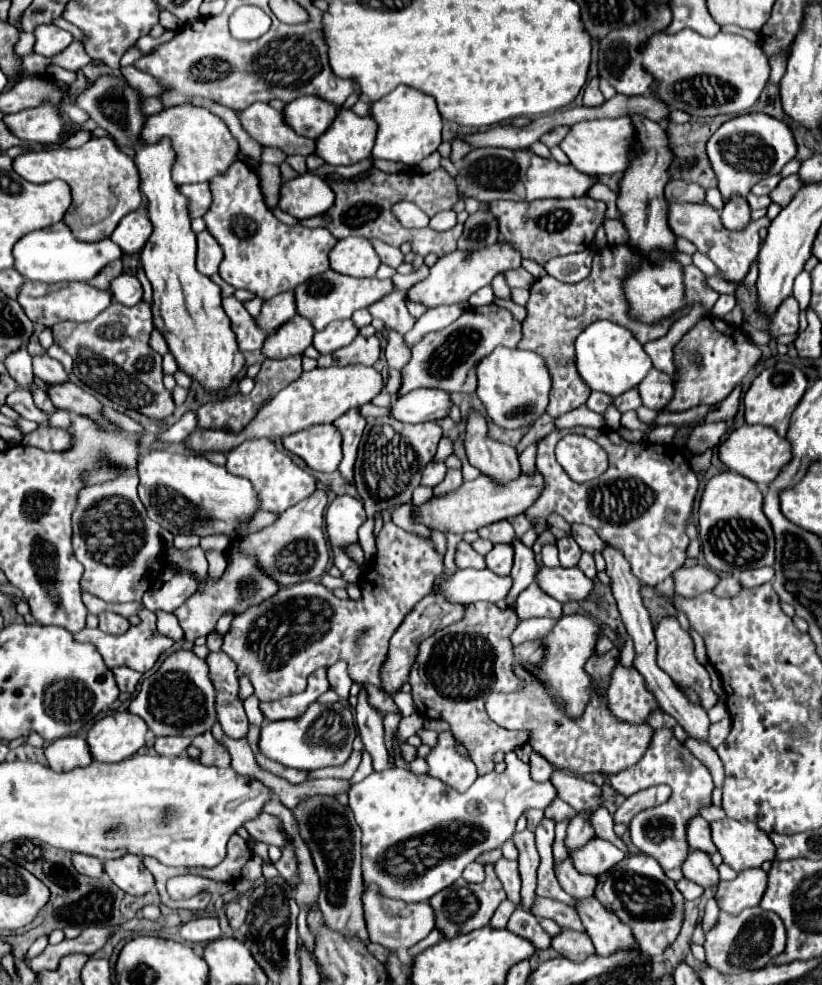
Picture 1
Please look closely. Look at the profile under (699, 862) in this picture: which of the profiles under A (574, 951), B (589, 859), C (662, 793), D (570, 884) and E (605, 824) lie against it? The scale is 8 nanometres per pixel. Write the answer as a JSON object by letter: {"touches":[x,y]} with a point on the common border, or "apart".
{"A":"apart","B":"apart","C":"apart","D":"apart","E":"apart"}

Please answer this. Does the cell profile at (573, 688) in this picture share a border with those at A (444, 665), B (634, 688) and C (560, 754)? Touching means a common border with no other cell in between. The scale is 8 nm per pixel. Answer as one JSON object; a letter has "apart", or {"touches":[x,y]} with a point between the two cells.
{"A":{"touches":[513,655]},"B":"apart","C":{"touches":[590,695]}}

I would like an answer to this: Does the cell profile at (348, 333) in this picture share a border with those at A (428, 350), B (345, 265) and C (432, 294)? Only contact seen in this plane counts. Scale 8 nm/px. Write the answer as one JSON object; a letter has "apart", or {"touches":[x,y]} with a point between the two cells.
{"A":"apart","B":"apart","C":"apart"}

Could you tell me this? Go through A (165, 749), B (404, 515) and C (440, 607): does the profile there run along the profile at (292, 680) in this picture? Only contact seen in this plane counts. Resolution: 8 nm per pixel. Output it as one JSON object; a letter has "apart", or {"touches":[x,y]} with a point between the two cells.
{"A":"apart","B":{"touches":[409,531]},"C":{"touches":[393,634]}}

